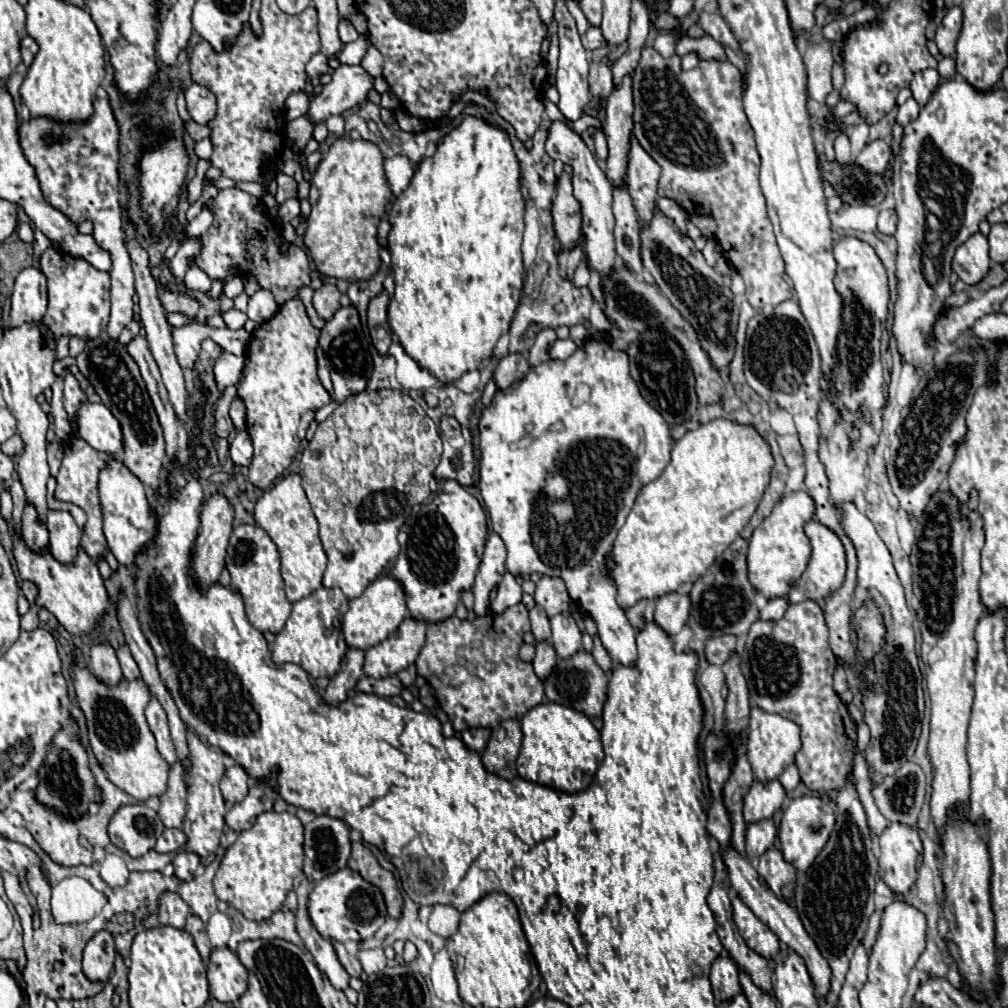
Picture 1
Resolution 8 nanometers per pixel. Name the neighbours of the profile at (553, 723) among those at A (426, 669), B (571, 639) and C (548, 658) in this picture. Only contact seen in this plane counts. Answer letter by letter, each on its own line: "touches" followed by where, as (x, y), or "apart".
A: touches (531, 708)
B: apart
C: apart

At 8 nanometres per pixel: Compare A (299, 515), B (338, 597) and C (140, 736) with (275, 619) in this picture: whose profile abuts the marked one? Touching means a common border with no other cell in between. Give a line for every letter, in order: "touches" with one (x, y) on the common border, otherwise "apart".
A: touches (279, 560)
B: touches (286, 620)
C: apart

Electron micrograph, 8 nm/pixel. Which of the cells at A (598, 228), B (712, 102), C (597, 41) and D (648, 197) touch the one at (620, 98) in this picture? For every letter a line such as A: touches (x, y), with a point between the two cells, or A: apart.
A: touches (605, 175)
B: touches (633, 103)
C: apart
D: touches (626, 157)

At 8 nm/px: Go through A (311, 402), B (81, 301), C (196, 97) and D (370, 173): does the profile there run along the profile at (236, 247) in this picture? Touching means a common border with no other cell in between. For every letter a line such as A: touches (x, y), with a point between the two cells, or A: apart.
A: touches (287, 300)
B: apart
C: apart
D: touches (306, 253)

